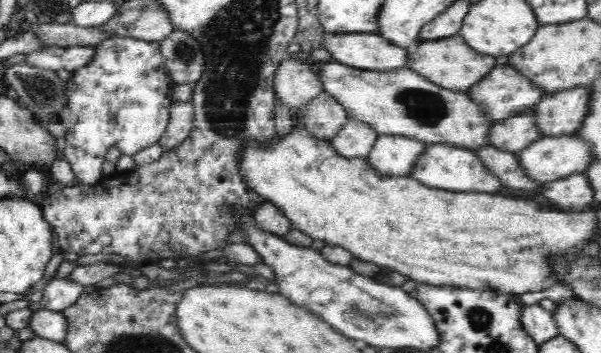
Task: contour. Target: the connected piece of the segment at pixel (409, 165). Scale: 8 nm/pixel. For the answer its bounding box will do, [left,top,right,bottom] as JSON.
[367,134,429,175]

